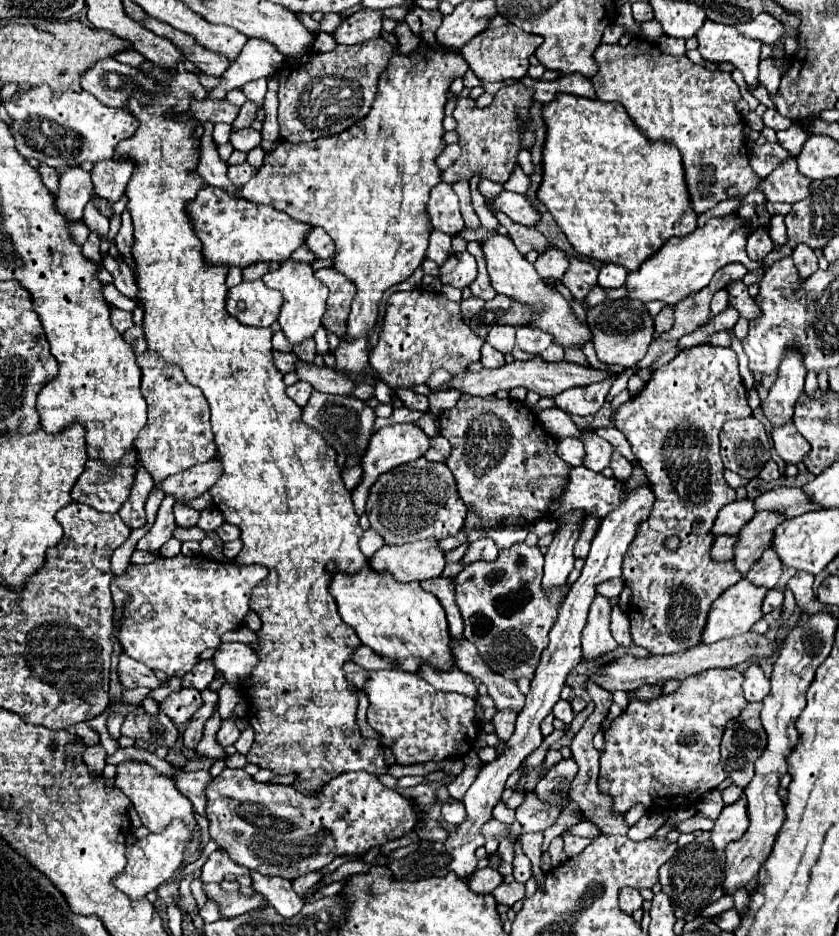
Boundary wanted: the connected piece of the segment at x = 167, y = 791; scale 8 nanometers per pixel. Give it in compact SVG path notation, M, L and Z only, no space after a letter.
M120 762L116 768L116 784L118 788L130 798L132 806L136 808L138 816L142 818L142 824L150 830L150 832L162 832L174 818L180 818L182 822L186 822L186 826L194 832L194 836L200 836L200 826L196 824L194 812L192 812L192 804L186 796L182 796L174 784L174 780L170 776L162 776L158 774L150 764L146 762Z

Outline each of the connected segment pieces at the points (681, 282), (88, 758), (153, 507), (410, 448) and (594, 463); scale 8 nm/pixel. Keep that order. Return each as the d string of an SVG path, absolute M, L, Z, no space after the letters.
M730 214L724 218L710 218L702 228L694 230L688 236L680 238L670 238L658 254L648 258L638 272L628 274L626 288L628 288L628 298L630 300L640 300L640 302L652 302L660 300L664 304L678 304L678 300L684 300L692 292L700 292L706 288L722 266L730 262L740 262L744 264L750 272L760 266L760 262L752 262L746 256L746 240L750 236L748 222L742 220L738 214Z
M94 744L94 746L86 746L86 752L84 752L84 762L90 770L104 770L106 766L106 752L102 748L102 744Z
M146 350L144 354L136 356L138 366L142 368L142 394L148 404L148 424L142 428L138 434L138 440L134 440L140 464L146 466L154 480L154 488L146 500L146 516L148 524L146 528L134 530L130 538L114 550L110 562L112 562L112 572L114 576L120 576L128 566L130 566L130 556L136 550L138 540L150 530L150 526L156 520L156 512L160 508L160 502L164 498L164 492L158 490L156 486L166 480L166 476L184 472L186 468L192 468L194 464L202 464L206 460L212 460L216 456L216 444L214 444L214 434L210 430L210 408L206 398L202 396L202 390L198 386L192 386L182 368L176 364L166 364L156 352Z
M392 424L392 426L384 426L380 428L378 432L374 432L374 436L370 438L370 444L362 456L362 480L360 484L352 490L352 500L354 500L354 508L356 508L356 514L362 516L364 514L364 506L366 506L366 500L368 500L368 492L370 488L374 486L374 482L390 472L392 468L400 466L400 464L406 464L406 462L412 462L412 460L418 460L420 456L424 456L424 452L428 450L430 446L430 438L414 424Z
M582 432L582 442L586 450L584 466L592 472L602 472L610 464L612 446L604 438L598 438L598 434L594 432Z

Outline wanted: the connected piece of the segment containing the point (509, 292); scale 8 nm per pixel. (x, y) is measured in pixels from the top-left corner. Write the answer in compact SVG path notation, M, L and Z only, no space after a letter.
M500 234L494 238L488 238L482 242L482 252L488 262L488 274L494 290L534 310L534 318L528 322L530 326L542 328L542 332L550 332L550 336L554 338L554 344L560 344L562 348L582 348L586 342L592 340L590 328L576 318L566 298L560 292L546 286L546 282L538 276L534 266L516 250L510 238Z

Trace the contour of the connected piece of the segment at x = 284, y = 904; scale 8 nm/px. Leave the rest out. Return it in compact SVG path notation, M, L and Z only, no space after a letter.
M250 872L250 876L252 876L252 888L264 894L268 904L272 904L272 908L280 916L284 918L296 916L304 906L304 900L292 890L290 880L278 878L278 876L264 876L258 872Z

